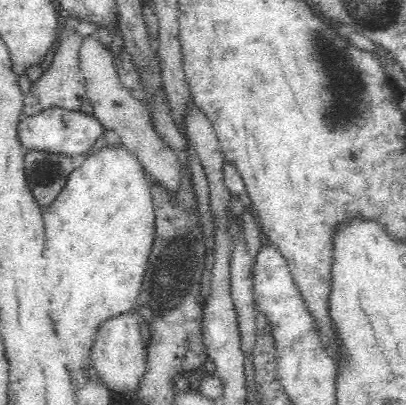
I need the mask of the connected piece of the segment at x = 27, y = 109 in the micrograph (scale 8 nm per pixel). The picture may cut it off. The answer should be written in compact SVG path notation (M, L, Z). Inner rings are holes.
M65 17L62 31L59 31L59 47L54 51L54 57L48 69L30 86L28 93L23 100L22 116L31 117L50 107L60 107L69 111L80 111L81 105L88 99L85 79L79 68L80 45L84 39L74 32L74 25L78 20Z

